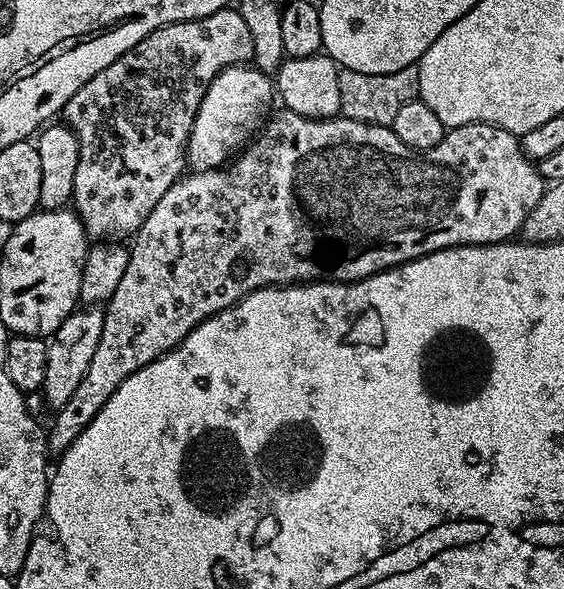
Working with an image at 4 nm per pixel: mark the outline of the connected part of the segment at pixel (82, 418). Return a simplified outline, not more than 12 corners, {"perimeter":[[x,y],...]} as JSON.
{"perimeter":[[273,112],[135,233],[53,454],[134,371],[272,285],[523,230],[486,122],[411,149]]}

